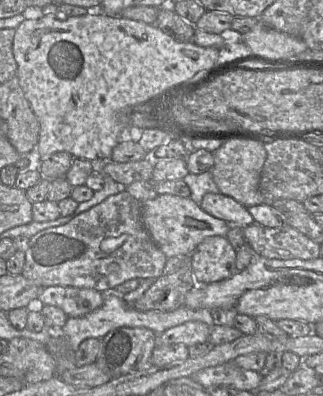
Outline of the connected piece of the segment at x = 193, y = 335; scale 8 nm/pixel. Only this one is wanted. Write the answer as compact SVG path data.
M188 321L158 334L155 339L155 346L184 344L189 347L207 343L209 335L209 325L201 321Z

